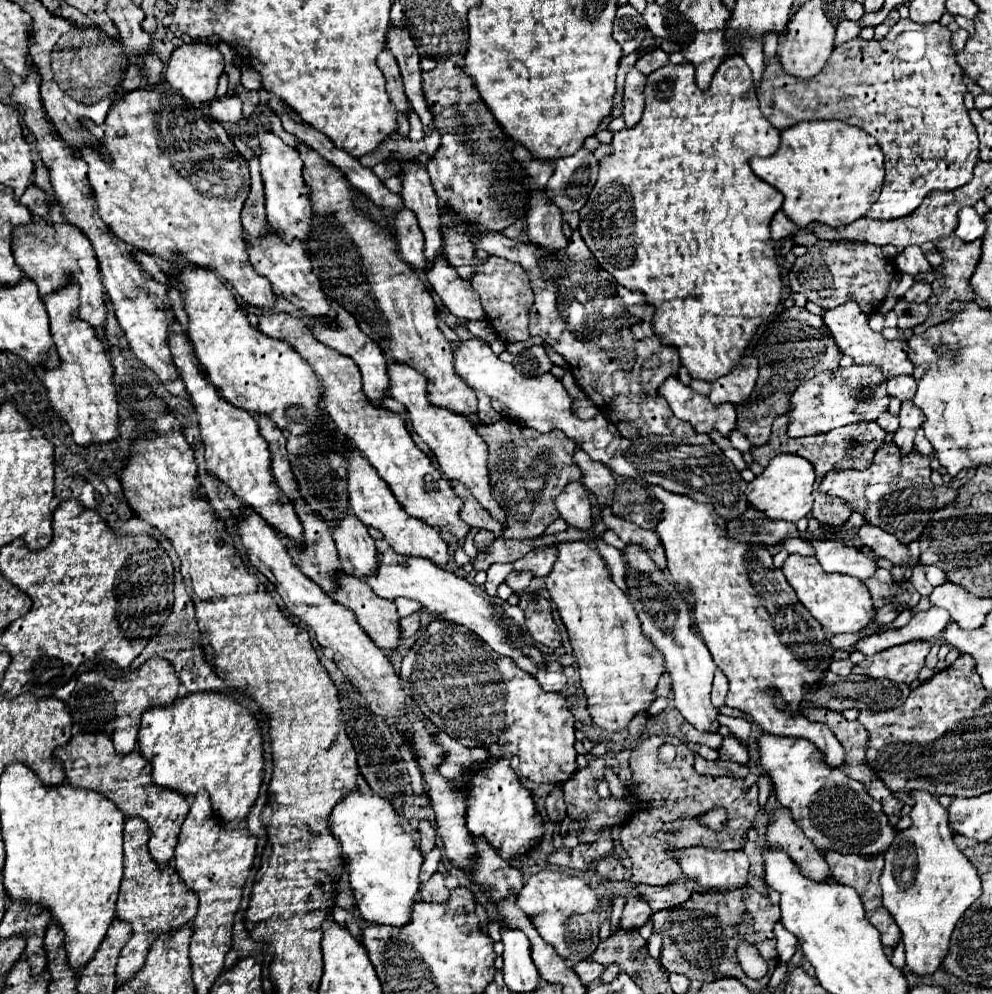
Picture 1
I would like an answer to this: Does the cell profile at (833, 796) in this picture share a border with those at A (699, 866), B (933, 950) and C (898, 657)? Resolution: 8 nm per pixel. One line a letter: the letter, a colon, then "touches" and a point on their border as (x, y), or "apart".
A: apart
B: touches (891, 843)
C: apart

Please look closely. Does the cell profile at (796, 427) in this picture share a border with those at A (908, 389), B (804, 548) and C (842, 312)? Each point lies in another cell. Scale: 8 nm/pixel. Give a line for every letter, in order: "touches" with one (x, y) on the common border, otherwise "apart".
A: touches (886, 388)
B: apart
C: touches (875, 364)

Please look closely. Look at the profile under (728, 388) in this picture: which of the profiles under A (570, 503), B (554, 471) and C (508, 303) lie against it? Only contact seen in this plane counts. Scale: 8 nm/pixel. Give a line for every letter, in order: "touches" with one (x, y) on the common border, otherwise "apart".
A: apart
B: apart
C: apart

